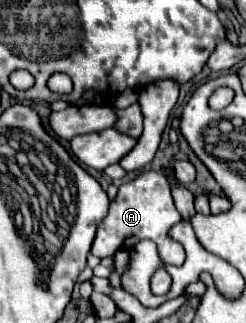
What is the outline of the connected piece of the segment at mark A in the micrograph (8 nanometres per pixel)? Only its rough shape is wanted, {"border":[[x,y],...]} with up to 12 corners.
{"border":[[160,171],[118,189],[90,253],[114,255],[142,239],[164,264],[182,265],[168,237],[180,221]]}

